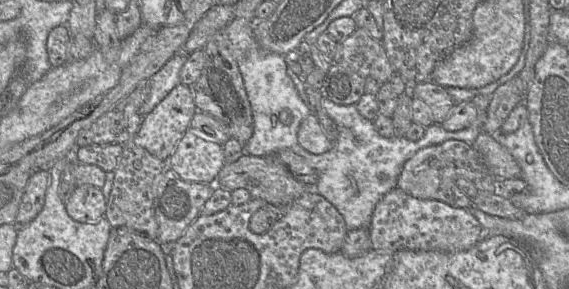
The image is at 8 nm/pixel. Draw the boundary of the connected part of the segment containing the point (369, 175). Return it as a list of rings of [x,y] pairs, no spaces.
[[[477,95],[471,100],[478,109],[478,117],[469,127],[458,131],[447,131],[441,124],[431,124],[424,136],[418,141],[404,137],[382,137],[376,131],[374,123],[361,116],[356,104],[338,105],[328,97],[323,97],[321,105],[335,122],[338,137],[332,148],[323,154],[312,154],[301,148],[308,164],[318,173],[314,189],[329,201],[343,216],[347,232],[353,229],[369,228],[377,203],[390,190],[397,187],[397,181],[403,166],[415,153],[425,147],[441,144],[448,140],[460,140],[470,146],[482,131],[491,96]]]

